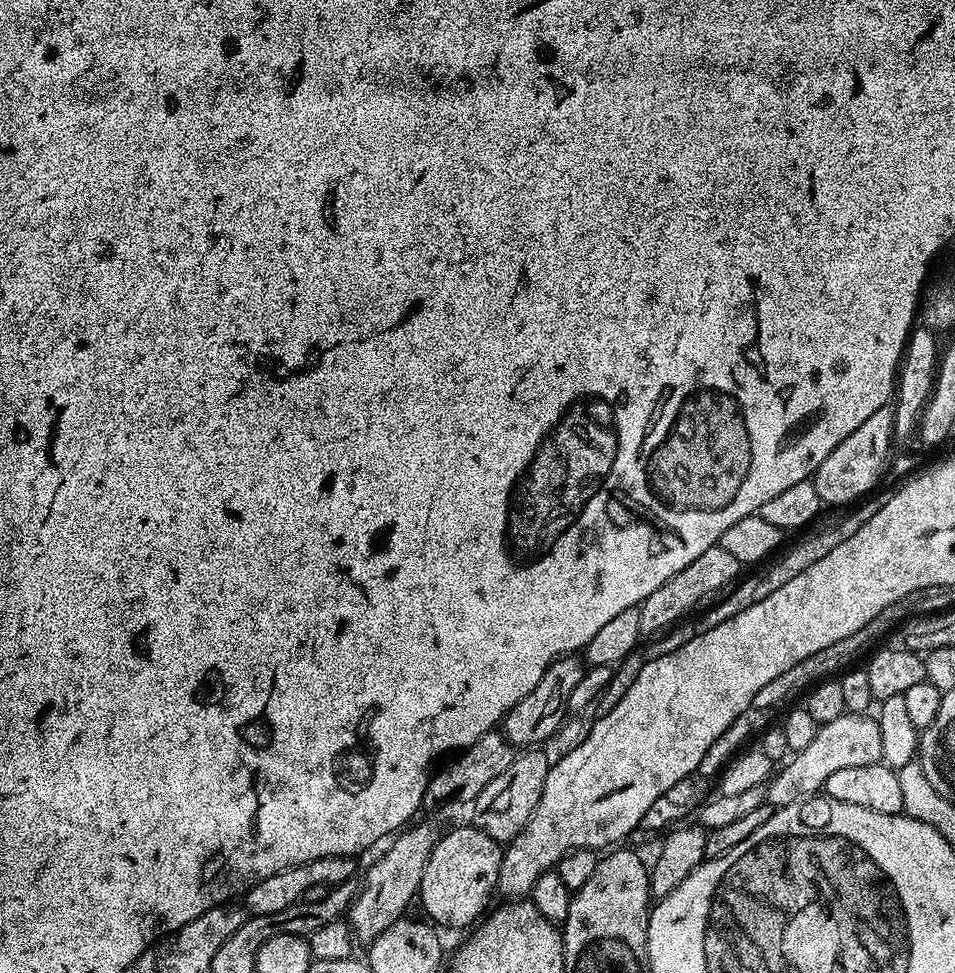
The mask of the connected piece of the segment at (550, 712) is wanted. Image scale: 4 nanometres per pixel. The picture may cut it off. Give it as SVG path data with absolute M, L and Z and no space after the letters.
M572 654L556 659L546 670L546 674L542 674L542 682L538 682L538 686L534 686L534 690L530 690L530 694L526 694L522 702L518 702L504 715L502 721L504 737L517 749L528 750L533 746L543 745L565 721L570 693L574 691L574 686L578 686L578 682L582 682L586 671L585 665L576 659L577 657Z

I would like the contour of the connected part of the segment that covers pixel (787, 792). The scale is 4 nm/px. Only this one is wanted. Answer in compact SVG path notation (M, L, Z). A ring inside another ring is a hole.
M845 714L834 718L834 722L821 724L814 734L814 742L806 746L806 750L795 753L783 765L784 768L775 773L767 784L767 803L773 809L785 808L798 804L801 800L809 800L823 789L826 778L838 770L850 766L870 766L881 763L882 734L878 734L875 719L868 714Z

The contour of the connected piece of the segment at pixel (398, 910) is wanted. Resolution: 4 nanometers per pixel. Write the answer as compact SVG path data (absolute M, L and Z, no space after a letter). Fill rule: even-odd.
M416 824L405 827L391 841L392 845L373 862L368 873L362 876L362 887L359 896L346 913L346 919L352 925L357 941L367 946L387 930L394 926L407 912L408 903L417 899L422 882L422 870L426 870L426 862L434 850L438 839L438 831L432 824Z

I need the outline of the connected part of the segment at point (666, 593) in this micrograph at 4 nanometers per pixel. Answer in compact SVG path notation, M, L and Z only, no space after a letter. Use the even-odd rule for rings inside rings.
M718 546L705 550L699 558L694 558L694 562L690 562L690 566L686 566L686 570L678 570L674 578L662 582L662 586L658 586L658 590L654 590L650 598L639 604L641 633L660 632L663 628L670 627L675 620L682 619L695 604L702 603L707 596L720 591L723 593L737 579L735 576L739 572L742 572L742 566L738 558L733 558L727 550Z

